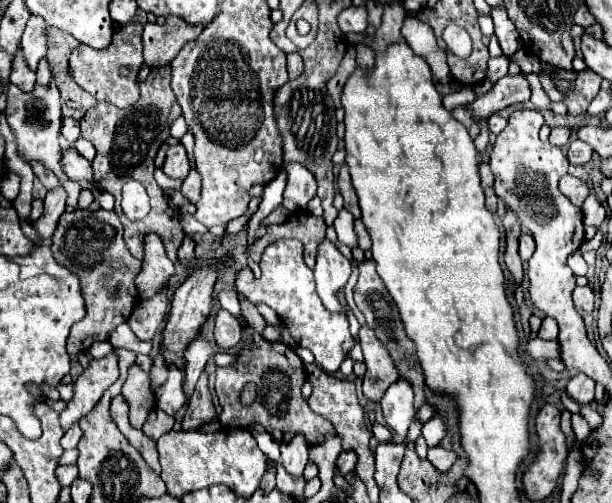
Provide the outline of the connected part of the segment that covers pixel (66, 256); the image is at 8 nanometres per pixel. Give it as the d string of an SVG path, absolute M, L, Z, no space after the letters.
M65 210L51 236L51 252L53 258L81 282L87 314L71 326L71 334L67 338L67 352L79 354L89 350L95 340L107 340L111 330L131 316L137 302L133 278L135 272L139 272L141 262L127 252L123 242L123 224L115 212L107 210Z

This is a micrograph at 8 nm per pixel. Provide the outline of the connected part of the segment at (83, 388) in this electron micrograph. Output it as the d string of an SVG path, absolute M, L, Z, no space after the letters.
M115 352L107 354L101 360L93 360L73 384L75 396L67 404L67 408L61 412L63 430L67 430L73 422L77 422L81 416L85 416L99 402L99 398L107 390L107 384L113 384L113 380L117 376L119 376L119 368L117 368Z

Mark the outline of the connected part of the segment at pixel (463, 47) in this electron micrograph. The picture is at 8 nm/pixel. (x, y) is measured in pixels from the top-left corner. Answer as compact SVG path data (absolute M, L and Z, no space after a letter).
M449 24L443 32L443 40L455 56L469 58L469 54L471 54L471 36L465 28L461 28L457 24Z

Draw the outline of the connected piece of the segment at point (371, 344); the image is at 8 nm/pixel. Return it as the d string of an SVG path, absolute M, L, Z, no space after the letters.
M367 326L359 330L359 340L367 366L367 374L363 376L363 394L367 400L377 404L385 394L385 390L393 382L397 382L399 376L395 372L395 364L391 356L387 356L387 350L383 348L383 344L379 344L375 334Z

